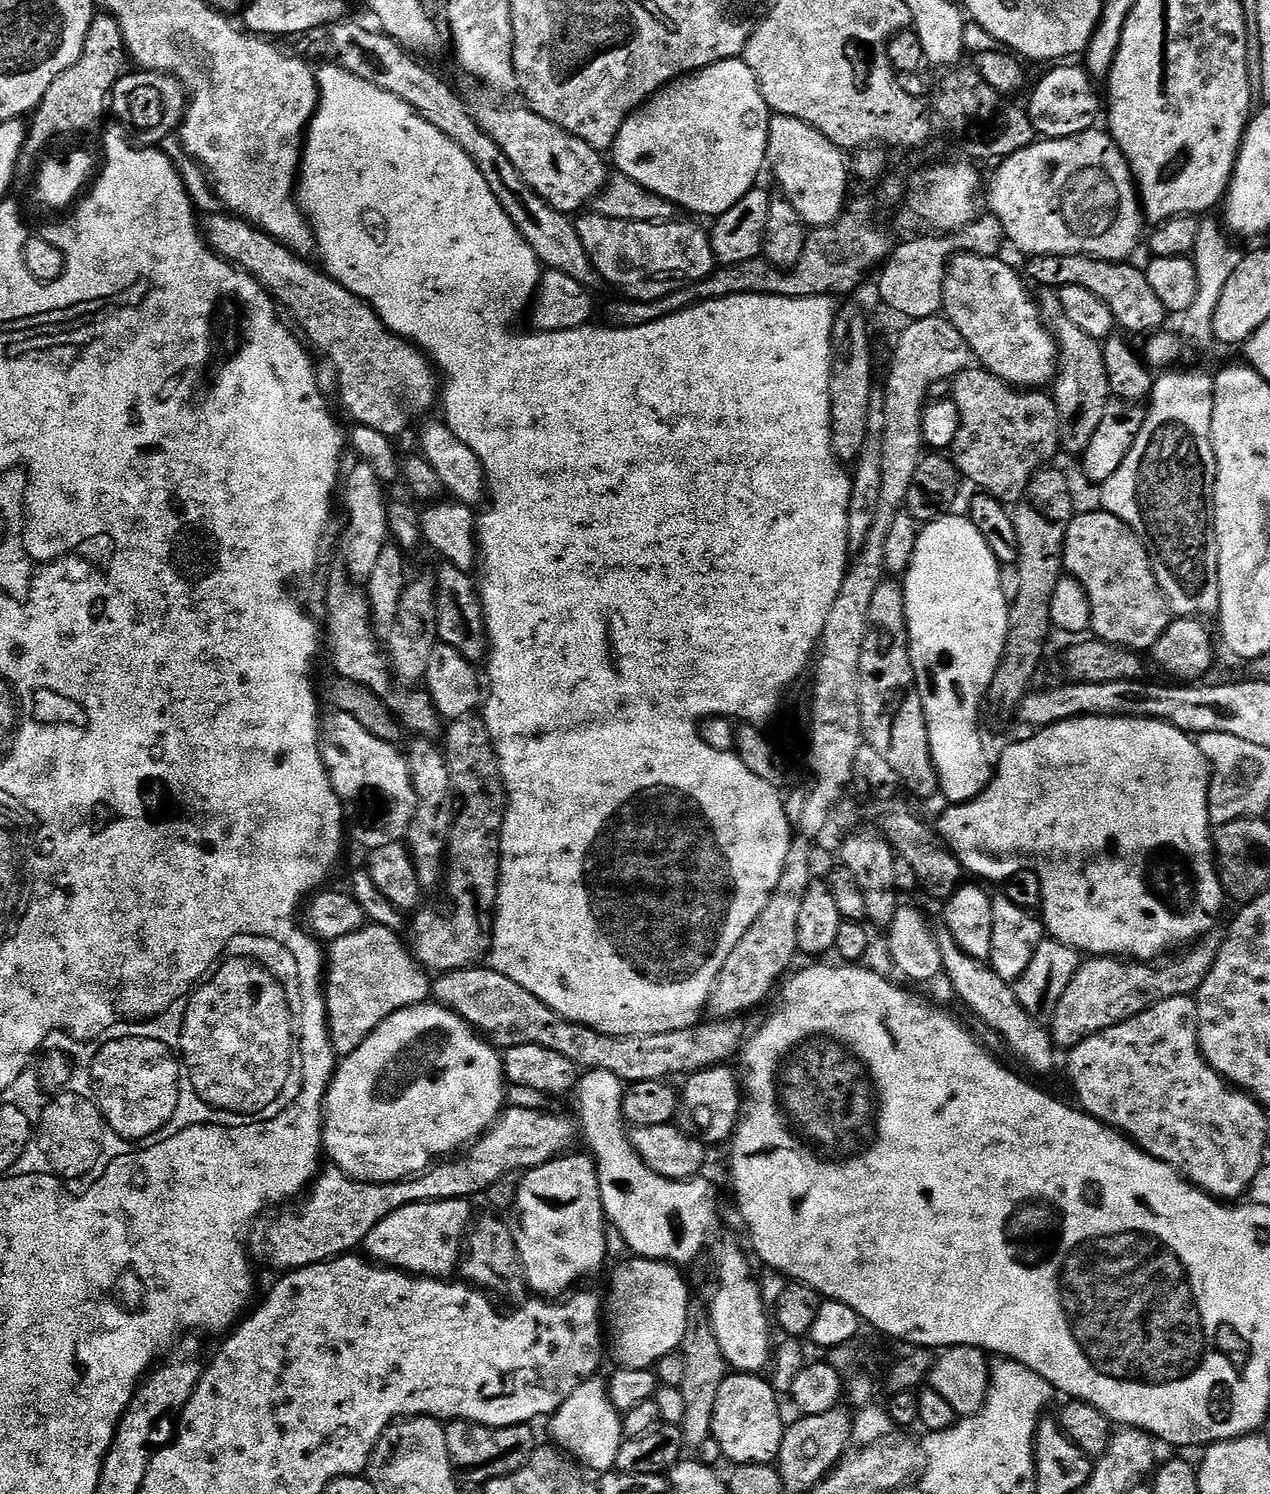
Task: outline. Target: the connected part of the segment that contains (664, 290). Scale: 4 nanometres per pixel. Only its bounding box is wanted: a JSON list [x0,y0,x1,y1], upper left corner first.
[574,214,717,301]

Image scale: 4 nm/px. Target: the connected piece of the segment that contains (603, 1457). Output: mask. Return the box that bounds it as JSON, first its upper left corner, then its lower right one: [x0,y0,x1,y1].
[550,1378,624,1474]

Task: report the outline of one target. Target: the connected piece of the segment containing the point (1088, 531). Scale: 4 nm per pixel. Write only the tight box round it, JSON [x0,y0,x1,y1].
[1064,510,1168,650]

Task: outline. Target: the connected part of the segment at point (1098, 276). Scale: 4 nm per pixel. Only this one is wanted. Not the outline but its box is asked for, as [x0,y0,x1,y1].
[1027,256,1165,334]

